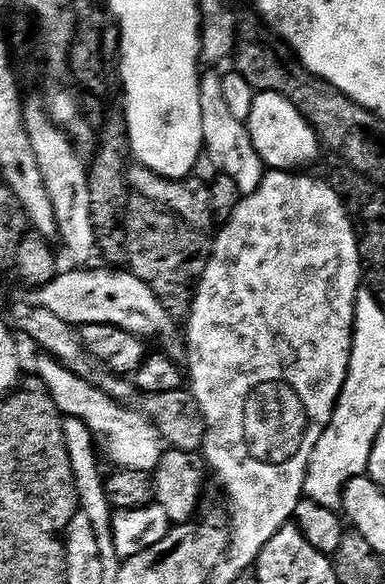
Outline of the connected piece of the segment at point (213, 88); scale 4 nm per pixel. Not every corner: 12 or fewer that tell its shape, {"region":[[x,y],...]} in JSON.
{"region":[[218,73],[200,80],[204,154],[241,195],[266,173]]}

